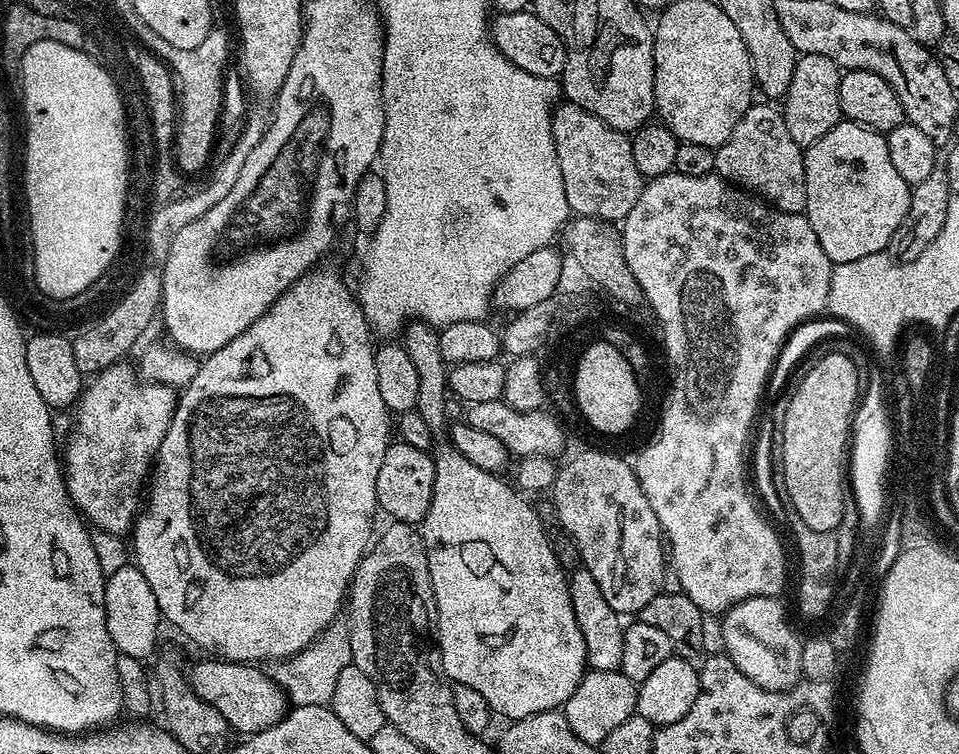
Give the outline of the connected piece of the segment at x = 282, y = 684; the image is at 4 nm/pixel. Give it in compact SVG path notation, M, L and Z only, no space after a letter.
M337 618L331 624L327 624L298 654L294 654L288 660L279 661L275 665L274 679L279 689L286 697L289 705L301 708L302 706L328 706L334 698L334 685L342 670L352 663L352 651L350 650L350 634L348 625L343 619Z

